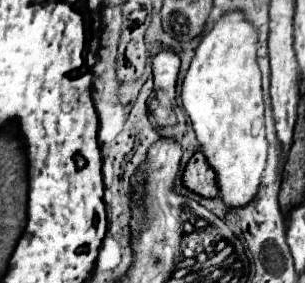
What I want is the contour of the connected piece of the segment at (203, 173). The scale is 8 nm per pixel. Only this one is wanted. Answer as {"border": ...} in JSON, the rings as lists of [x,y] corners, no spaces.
{"border":[[[195,152],[183,172],[183,186],[203,198],[215,198],[219,188],[213,168],[207,164],[201,152]]]}

